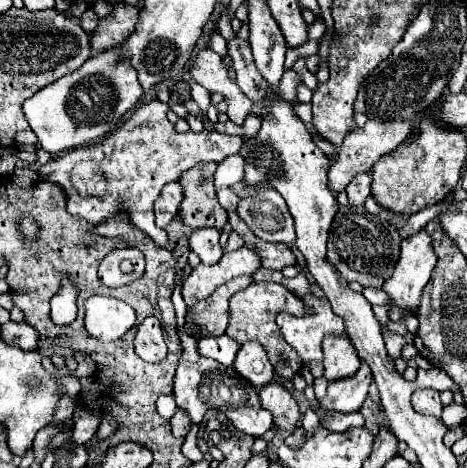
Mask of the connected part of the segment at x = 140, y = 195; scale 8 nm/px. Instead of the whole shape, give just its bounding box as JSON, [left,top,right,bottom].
[38,99,242,247]

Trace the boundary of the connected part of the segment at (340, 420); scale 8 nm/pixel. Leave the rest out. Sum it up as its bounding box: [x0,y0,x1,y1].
[308,399,364,431]

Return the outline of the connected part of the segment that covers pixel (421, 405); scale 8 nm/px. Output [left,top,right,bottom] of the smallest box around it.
[412,389,442,417]

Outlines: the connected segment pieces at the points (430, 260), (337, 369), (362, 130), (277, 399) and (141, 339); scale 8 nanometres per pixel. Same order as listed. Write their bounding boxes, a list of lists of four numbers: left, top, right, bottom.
[[384,231,438,321],[322,333,360,381],[328,121,412,193],[260,381,300,431],[134,317,166,363]]

